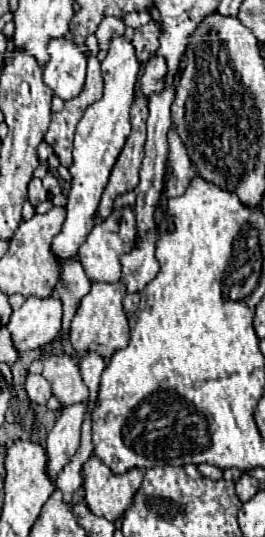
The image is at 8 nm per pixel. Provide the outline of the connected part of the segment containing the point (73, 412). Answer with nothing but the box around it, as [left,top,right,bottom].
[46,403,86,483]

